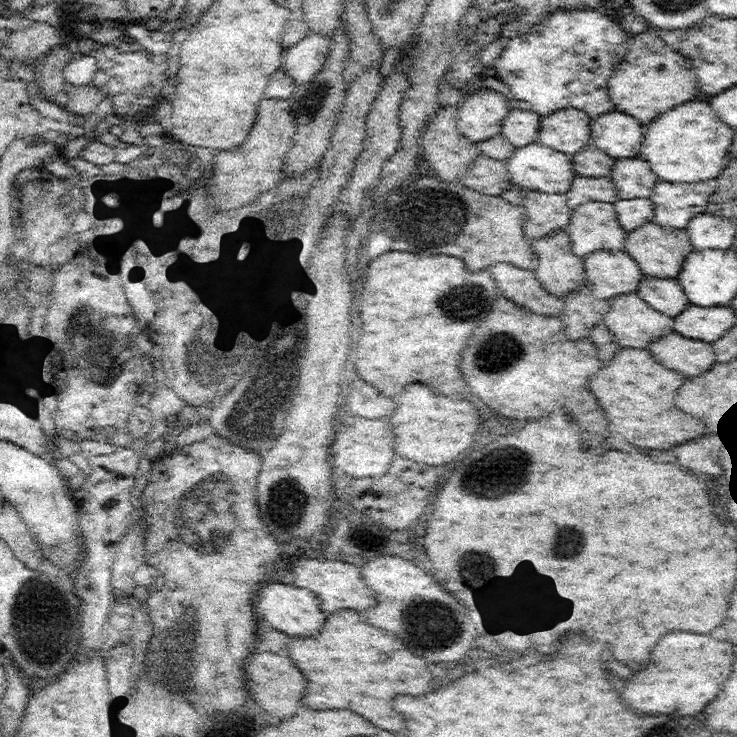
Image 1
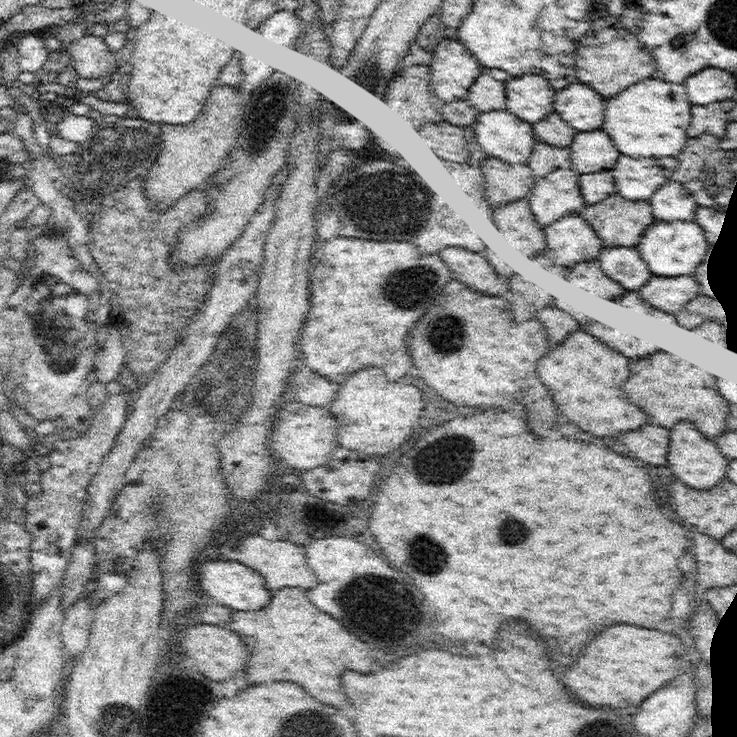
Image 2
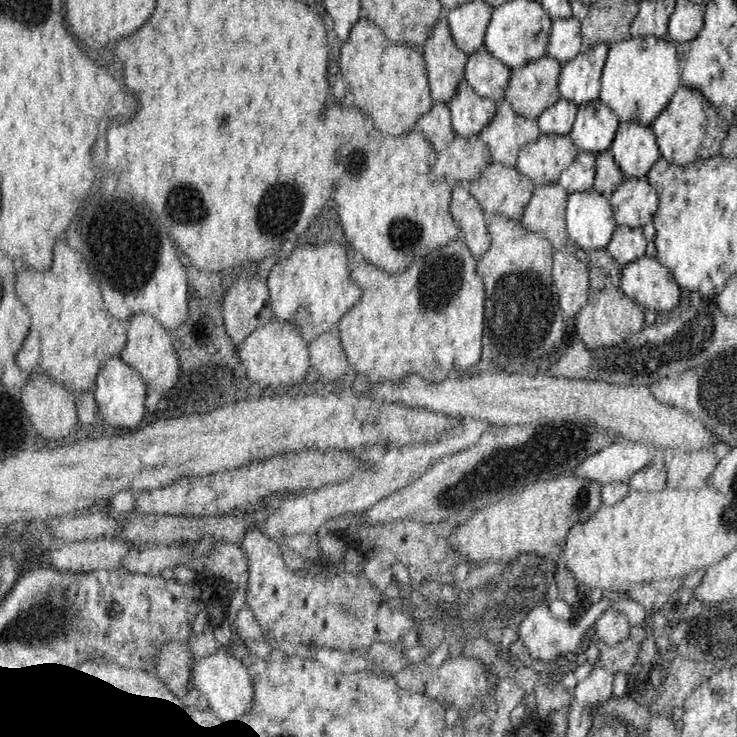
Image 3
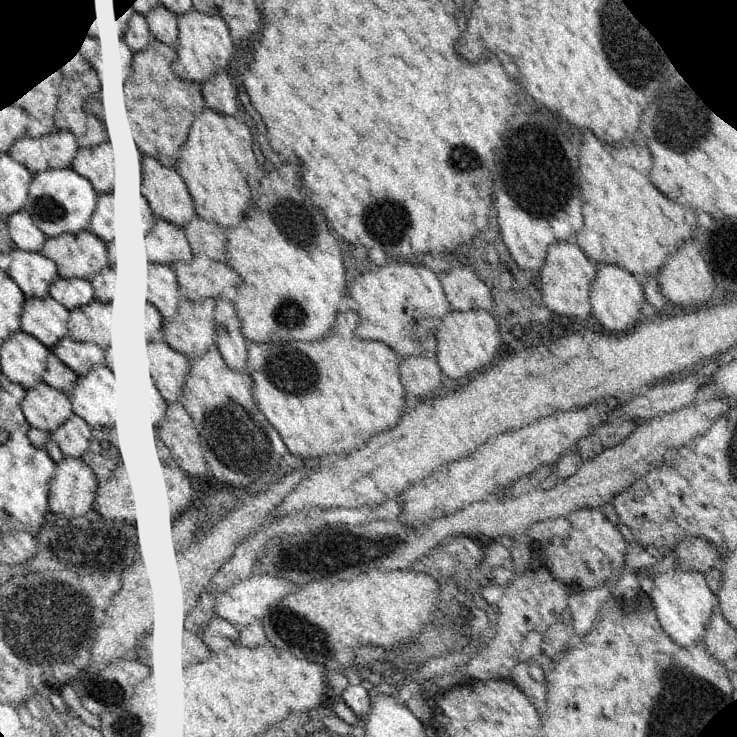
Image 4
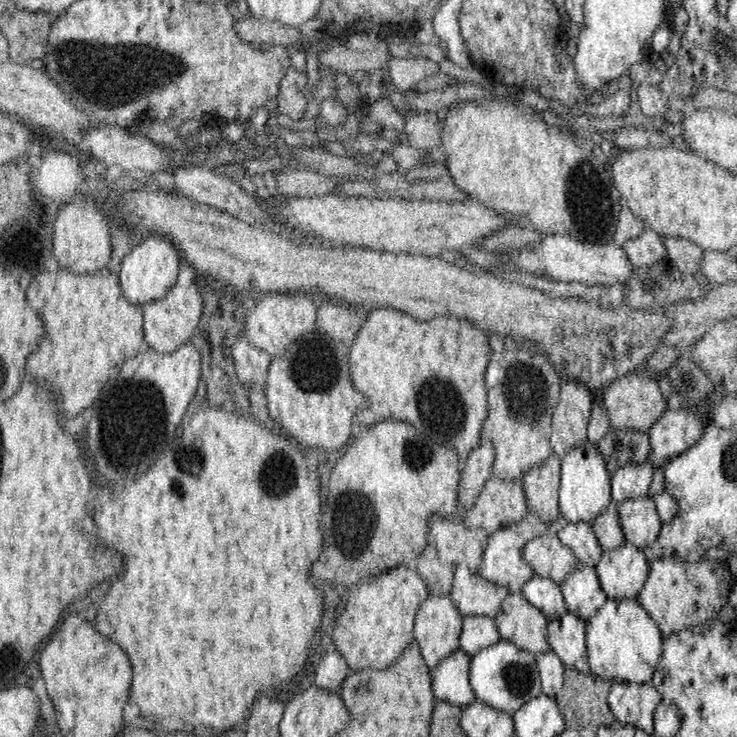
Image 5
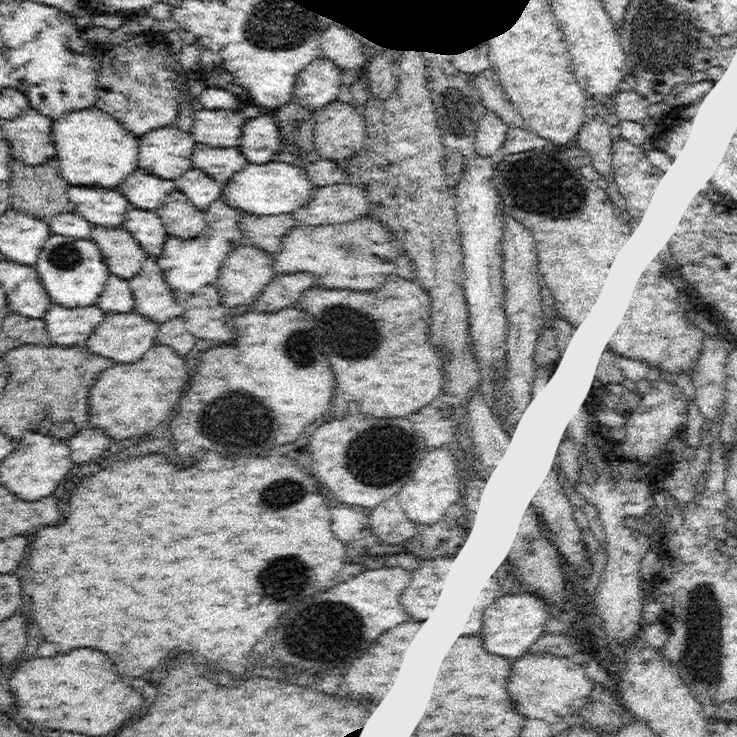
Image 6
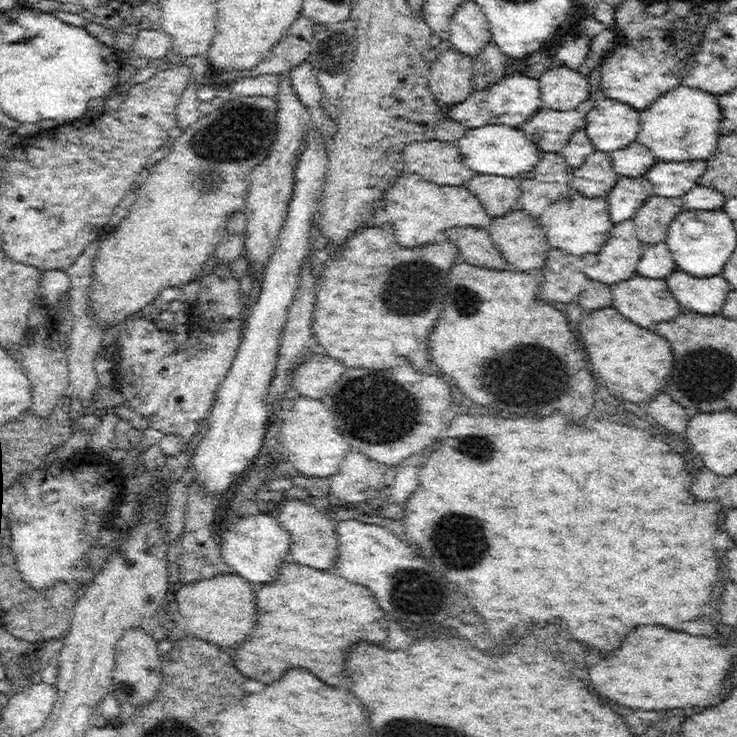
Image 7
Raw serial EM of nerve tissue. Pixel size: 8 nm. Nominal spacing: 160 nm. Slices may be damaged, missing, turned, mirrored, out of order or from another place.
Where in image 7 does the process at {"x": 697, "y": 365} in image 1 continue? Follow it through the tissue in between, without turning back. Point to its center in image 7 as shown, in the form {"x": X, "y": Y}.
{"x": 646, "y": 302}

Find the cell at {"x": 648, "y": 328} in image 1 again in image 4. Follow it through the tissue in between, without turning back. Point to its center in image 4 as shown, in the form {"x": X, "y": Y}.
{"x": 166, "y": 241}

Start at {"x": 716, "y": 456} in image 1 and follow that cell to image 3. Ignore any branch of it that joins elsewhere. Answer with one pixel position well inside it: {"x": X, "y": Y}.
{"x": 344, "y": 6}

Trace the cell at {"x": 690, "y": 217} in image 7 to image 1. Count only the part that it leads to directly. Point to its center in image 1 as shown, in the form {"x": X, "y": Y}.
{"x": 712, "y": 279}

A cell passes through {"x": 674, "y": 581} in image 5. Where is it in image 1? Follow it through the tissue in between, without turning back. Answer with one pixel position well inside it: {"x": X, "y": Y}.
{"x": 654, "y": 78}

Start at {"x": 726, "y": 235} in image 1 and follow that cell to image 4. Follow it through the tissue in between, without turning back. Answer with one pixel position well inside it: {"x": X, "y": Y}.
{"x": 25, "y": 234}

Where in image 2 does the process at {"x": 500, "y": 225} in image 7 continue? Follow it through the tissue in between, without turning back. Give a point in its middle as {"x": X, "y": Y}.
{"x": 519, "y": 237}

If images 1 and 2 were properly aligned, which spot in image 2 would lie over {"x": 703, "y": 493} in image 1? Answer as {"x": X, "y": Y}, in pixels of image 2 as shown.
{"x": 654, "y": 488}

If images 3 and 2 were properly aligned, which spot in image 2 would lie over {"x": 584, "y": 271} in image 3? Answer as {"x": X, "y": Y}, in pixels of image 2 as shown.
{"x": 447, "y": 127}

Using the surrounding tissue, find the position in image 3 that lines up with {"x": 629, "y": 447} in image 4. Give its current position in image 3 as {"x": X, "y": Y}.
{"x": 187, "y": 541}

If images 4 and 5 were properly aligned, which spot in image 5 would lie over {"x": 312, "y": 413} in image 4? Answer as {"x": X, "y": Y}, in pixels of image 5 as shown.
{"x": 449, "y": 373}

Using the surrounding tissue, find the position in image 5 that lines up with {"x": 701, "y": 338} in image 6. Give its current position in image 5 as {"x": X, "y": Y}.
{"x": 437, "y": 67}

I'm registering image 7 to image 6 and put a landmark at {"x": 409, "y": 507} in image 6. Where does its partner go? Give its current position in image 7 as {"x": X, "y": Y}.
{"x": 347, "y": 461}

